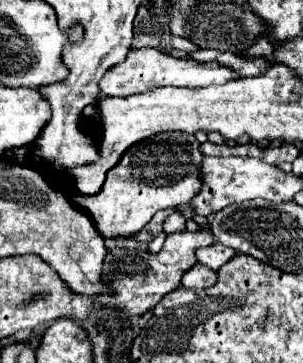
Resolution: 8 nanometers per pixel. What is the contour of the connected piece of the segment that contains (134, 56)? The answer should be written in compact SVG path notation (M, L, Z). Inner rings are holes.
M139 48L139 50L129 50L127 60L121 66L115 66L115 70L109 70L103 76L101 90L103 96L117 96L117 98L127 98L133 94L143 94L149 90L155 90L159 86L183 86L183 88L203 88L211 84L225 84L229 80L237 80L241 74L235 70L221 66L217 62L197 62L191 58L173 58L169 54L163 54L153 48Z

